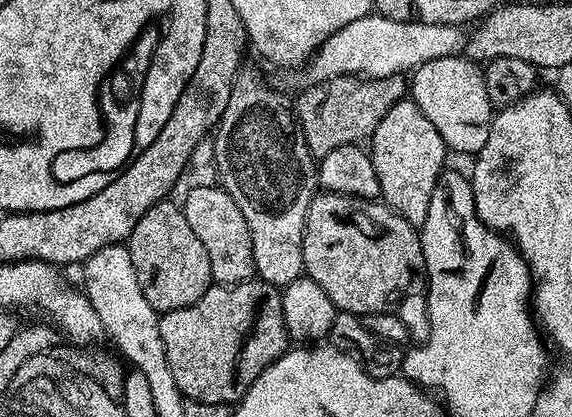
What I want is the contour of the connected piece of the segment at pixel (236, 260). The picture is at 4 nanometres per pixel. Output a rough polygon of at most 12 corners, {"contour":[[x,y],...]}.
{"contour":[[225,188],[180,207],[214,284],[255,279],[252,234]]}

